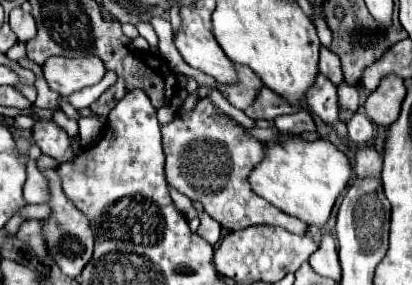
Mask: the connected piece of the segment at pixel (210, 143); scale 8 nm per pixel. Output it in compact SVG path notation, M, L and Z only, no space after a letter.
M209 97L199 99L193 111L179 107L173 121L161 125L161 135L167 183L179 193L187 195L193 203L201 203L205 213L225 229L237 231L251 225L269 223L297 235L305 233L307 225L303 221L283 213L253 193L249 173L263 161L265 145L251 137L237 121L223 115Z

